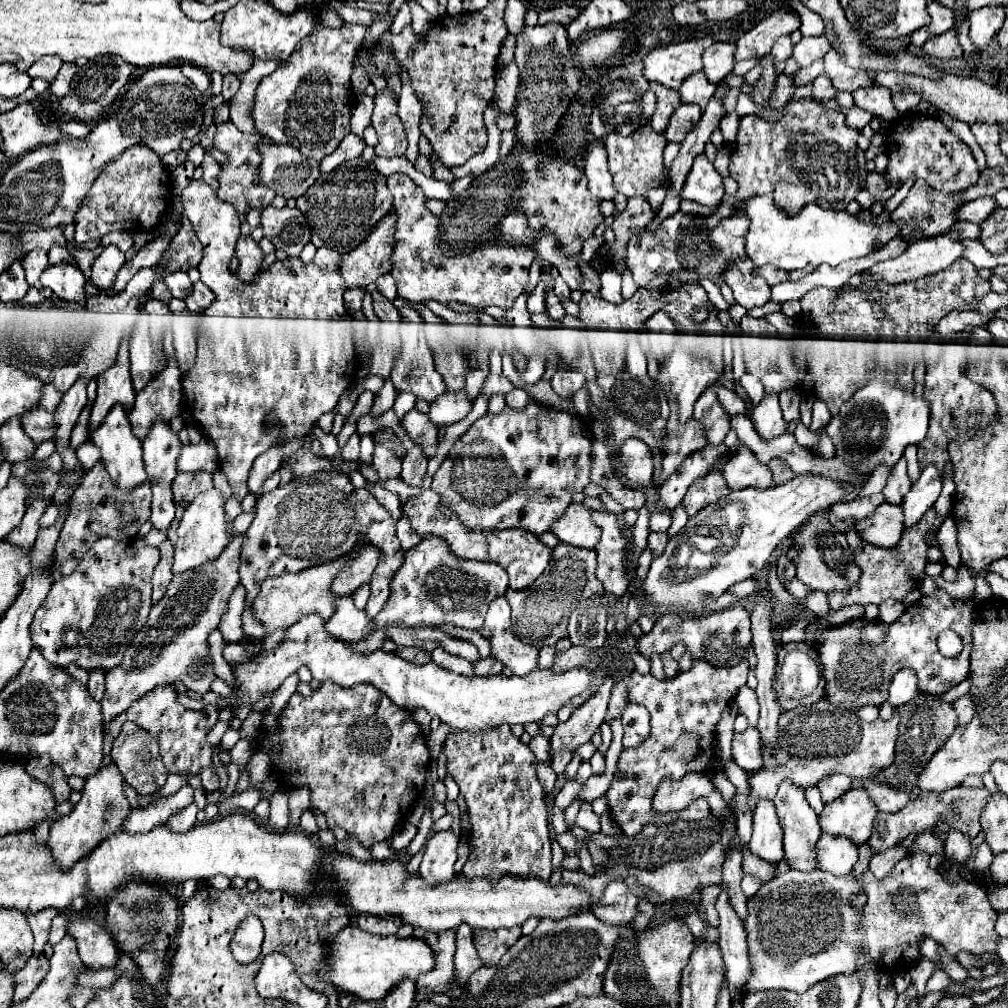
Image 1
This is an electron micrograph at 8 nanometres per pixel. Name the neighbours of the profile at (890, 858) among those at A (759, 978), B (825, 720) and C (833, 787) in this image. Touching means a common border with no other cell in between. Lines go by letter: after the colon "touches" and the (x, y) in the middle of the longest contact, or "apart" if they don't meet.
A: touches (889, 872)
B: apart
C: apart

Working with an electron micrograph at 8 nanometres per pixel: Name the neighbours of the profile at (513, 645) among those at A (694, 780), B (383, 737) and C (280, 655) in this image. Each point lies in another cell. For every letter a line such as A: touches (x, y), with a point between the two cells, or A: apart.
A: apart
B: apart
C: touches (527, 674)

